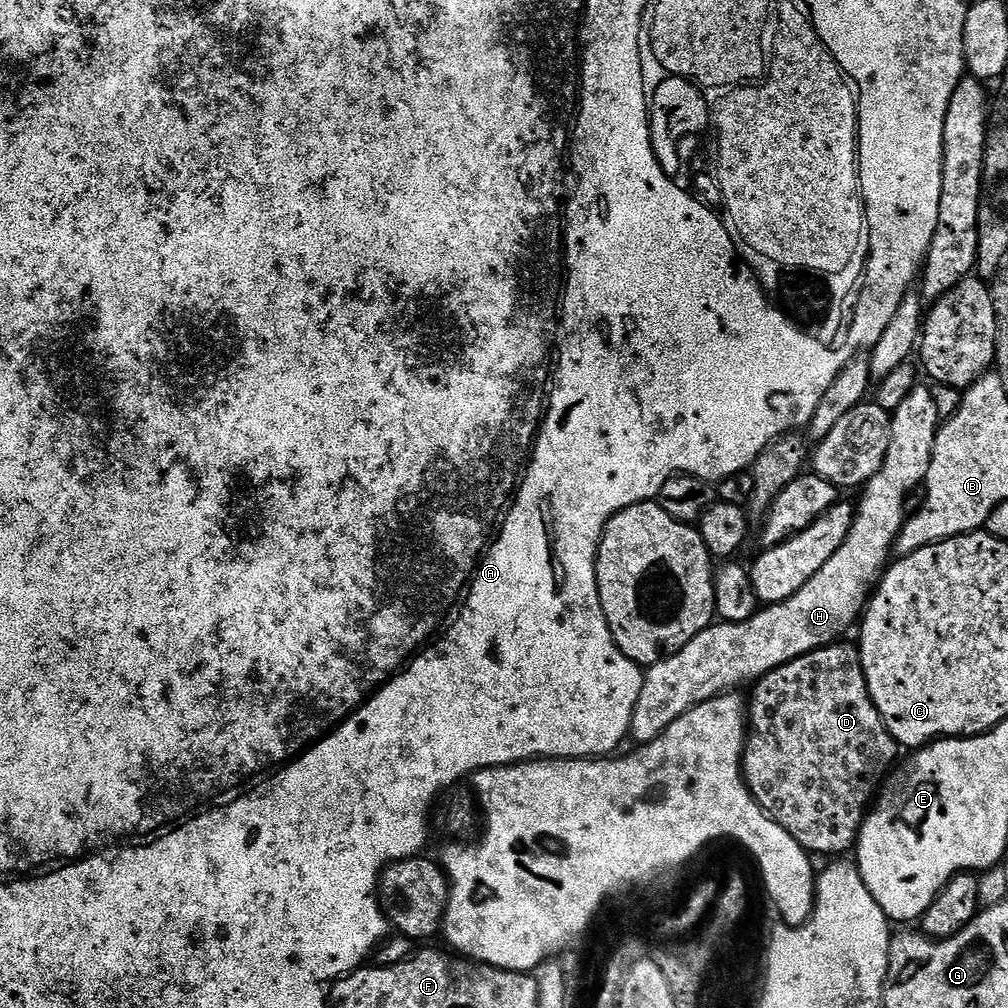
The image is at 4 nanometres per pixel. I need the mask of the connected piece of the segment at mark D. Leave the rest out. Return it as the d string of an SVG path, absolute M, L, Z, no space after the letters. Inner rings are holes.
M844 643L808 652L767 672L755 681L752 701L749 699L746 704L742 775L748 793L771 820L778 822L790 838L802 845L805 852L832 856L828 858L839 857L836 856L839 852L853 851L865 815L882 781L897 763L898 751L896 739L889 734L868 693L860 649Z

